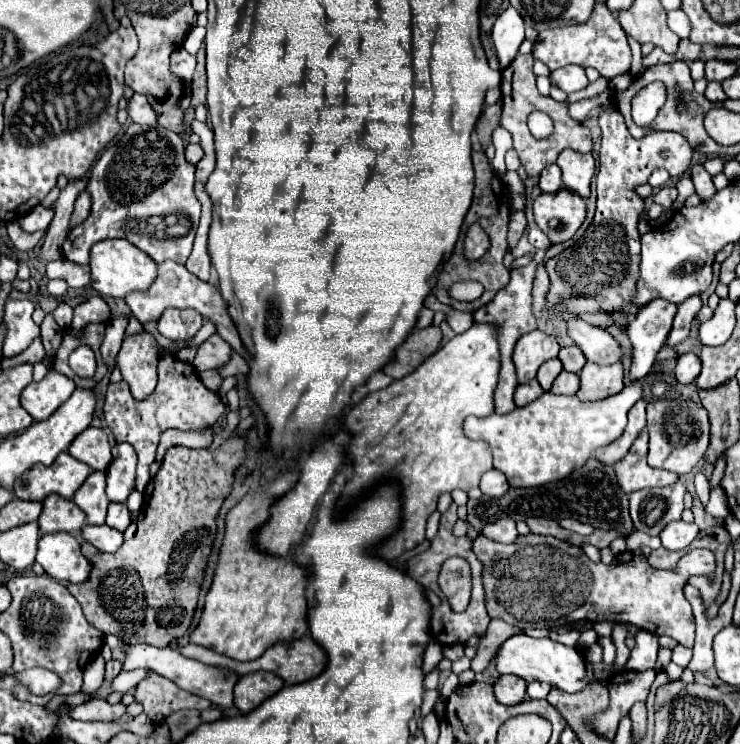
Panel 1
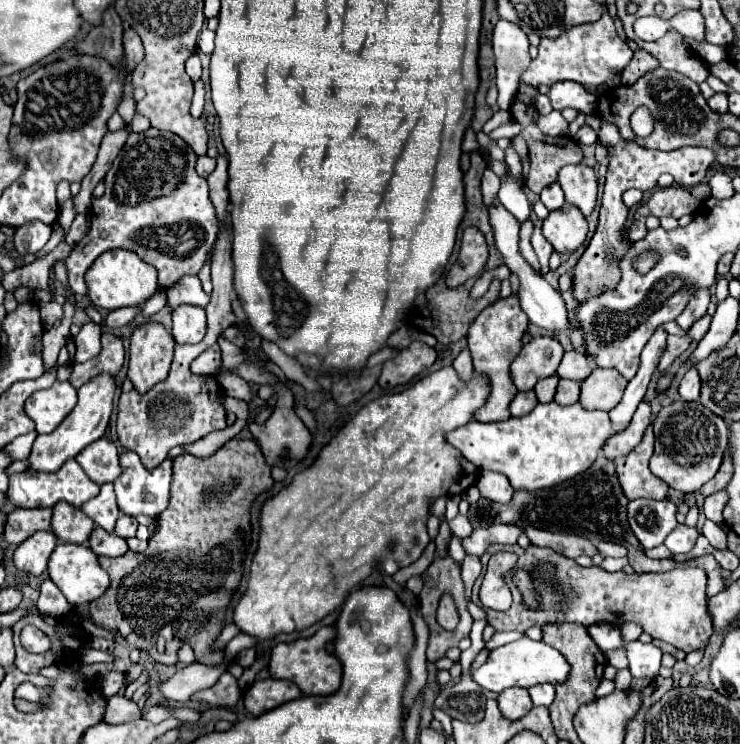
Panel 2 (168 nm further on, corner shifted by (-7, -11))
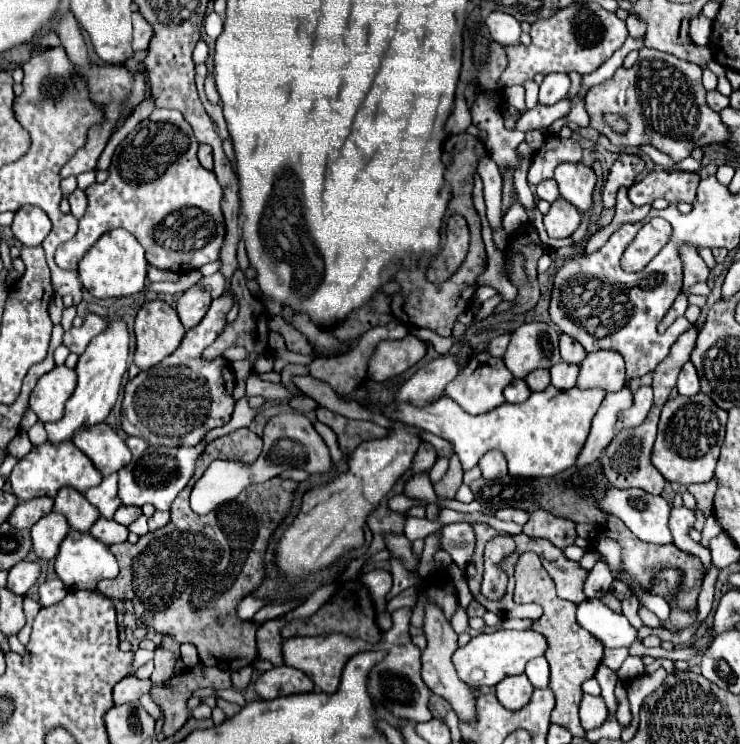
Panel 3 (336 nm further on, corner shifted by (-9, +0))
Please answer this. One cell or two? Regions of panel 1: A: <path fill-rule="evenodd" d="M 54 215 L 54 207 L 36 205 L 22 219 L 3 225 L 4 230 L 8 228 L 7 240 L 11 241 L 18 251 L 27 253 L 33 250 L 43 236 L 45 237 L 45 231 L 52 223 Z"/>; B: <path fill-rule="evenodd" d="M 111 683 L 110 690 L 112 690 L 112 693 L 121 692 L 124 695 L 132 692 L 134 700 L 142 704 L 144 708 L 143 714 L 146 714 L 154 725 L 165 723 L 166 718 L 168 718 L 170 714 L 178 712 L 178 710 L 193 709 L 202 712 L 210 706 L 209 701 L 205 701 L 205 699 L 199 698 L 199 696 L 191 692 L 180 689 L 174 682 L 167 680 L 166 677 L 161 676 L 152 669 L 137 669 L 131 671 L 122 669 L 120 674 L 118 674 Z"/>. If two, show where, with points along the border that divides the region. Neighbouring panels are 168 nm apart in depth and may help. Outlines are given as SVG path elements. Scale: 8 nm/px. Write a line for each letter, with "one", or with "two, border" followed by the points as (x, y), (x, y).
A: two, border (18, 221), (19, 225), (27, 232), (44, 231)
B: two, border (145, 669), (142, 679), (132, 688), (132, 691)

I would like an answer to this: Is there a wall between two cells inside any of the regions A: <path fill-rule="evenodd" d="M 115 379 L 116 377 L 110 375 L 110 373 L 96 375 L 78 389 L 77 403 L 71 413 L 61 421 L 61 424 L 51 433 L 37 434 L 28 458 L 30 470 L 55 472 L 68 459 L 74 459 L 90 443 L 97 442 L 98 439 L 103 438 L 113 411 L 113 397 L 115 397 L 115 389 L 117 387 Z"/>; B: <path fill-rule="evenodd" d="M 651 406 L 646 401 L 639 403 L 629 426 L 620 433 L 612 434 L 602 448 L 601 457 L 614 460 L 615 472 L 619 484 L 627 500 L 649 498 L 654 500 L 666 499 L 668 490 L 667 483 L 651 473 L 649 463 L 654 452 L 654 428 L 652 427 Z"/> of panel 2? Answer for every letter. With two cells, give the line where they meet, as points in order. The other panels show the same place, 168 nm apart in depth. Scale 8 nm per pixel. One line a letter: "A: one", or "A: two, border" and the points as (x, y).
A: one
B: two, border (651, 424), (644, 430), (640, 441), (629, 452), (619, 455), (614, 460)

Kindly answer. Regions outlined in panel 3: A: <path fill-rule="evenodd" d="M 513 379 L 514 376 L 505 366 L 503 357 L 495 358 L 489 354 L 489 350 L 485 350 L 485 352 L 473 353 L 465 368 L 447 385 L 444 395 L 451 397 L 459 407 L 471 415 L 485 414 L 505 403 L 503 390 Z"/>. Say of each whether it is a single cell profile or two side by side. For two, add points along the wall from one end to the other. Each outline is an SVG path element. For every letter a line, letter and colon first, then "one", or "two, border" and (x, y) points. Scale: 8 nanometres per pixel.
A: one

